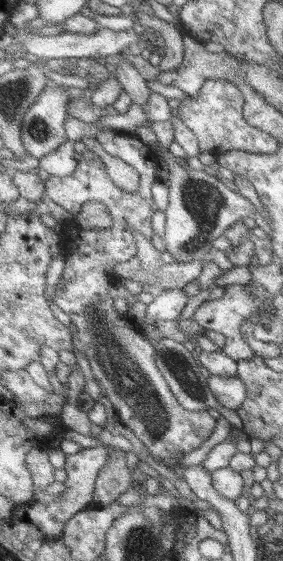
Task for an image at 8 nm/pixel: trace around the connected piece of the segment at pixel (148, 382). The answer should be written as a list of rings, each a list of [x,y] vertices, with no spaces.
[[[98,131],[96,137],[96,141],[102,146],[102,149],[110,155],[110,157],[116,157],[116,159],[120,159],[122,163],[126,163],[126,165],[130,165],[134,171],[136,171],[136,174],[138,175],[138,188],[134,190],[134,193],[124,193],[122,190],[118,189],[118,187],[114,186],[114,183],[110,182],[108,180],[108,176],[106,176],[106,173],[100,166],[100,163],[98,162],[98,159],[96,159],[95,155],[89,151],[86,152],[86,156],[91,158],[92,165],[88,164],[88,162],[82,158],[82,160],[74,167],[74,172],[68,177],[64,179],[60,179],[58,177],[49,177],[49,179],[46,181],[46,202],[48,204],[56,205],[60,208],[63,208],[67,212],[70,213],[73,217],[78,214],[80,211],[80,208],[83,203],[87,201],[98,201],[104,205],[106,205],[106,208],[108,209],[108,213],[110,213],[110,217],[112,218],[112,223],[110,223],[110,227],[108,229],[102,229],[102,230],[95,230],[95,229],[78,229],[76,231],[76,235],[70,235],[71,231],[70,229],[64,229],[64,226],[62,228],[62,231],[58,234],[58,237],[60,239],[58,247],[60,247],[64,251],[65,255],[65,266],[62,273],[62,277],[60,278],[59,282],[55,285],[55,296],[53,297],[54,305],[58,306],[62,312],[67,313],[69,315],[71,325],[74,325],[74,329],[76,329],[76,332],[74,332],[73,335],[73,345],[72,347],[76,348],[84,357],[87,359],[92,377],[94,378],[94,381],[96,381],[96,385],[98,385],[98,389],[102,392],[102,395],[110,401],[113,407],[113,411],[115,413],[115,417],[119,419],[119,422],[122,423],[125,427],[128,427],[130,431],[136,436],[136,439],[140,440],[142,442],[142,445],[146,447],[146,449],[152,453],[152,455],[156,457],[160,457],[162,459],[172,459],[174,457],[182,457],[182,455],[185,453],[188,453],[189,451],[192,451],[192,449],[196,449],[200,444],[204,441],[206,441],[210,435],[213,432],[214,425],[215,425],[215,419],[212,418],[206,410],[194,410],[190,411],[187,409],[184,409],[181,405],[178,405],[178,402],[175,400],[175,397],[173,396],[173,393],[169,390],[169,387],[167,386],[167,383],[164,381],[164,378],[162,377],[162,374],[158,371],[158,368],[156,367],[155,361],[154,361],[154,344],[151,343],[150,340],[147,340],[142,336],[141,330],[143,327],[138,326],[133,320],[127,317],[126,313],[120,314],[114,310],[113,307],[113,299],[111,299],[107,295],[107,289],[110,284],[114,282],[120,283],[119,281],[116,281],[112,274],[112,267],[116,265],[117,263],[122,263],[122,261],[128,261],[128,259],[134,258],[136,255],[136,246],[134,244],[134,236],[132,235],[133,231],[136,230],[138,233],[142,235],[142,237],[146,238],[146,240],[150,240],[152,237],[153,231],[151,230],[151,218],[152,215],[156,211],[156,207],[153,204],[153,201],[151,199],[151,192],[150,188],[152,187],[152,183],[158,181],[156,177],[156,171],[159,168],[159,162],[154,157],[154,154],[149,150],[149,147],[147,145],[144,145],[141,143],[141,141],[134,137],[132,134],[120,134],[120,133],[114,133],[113,131]]]

